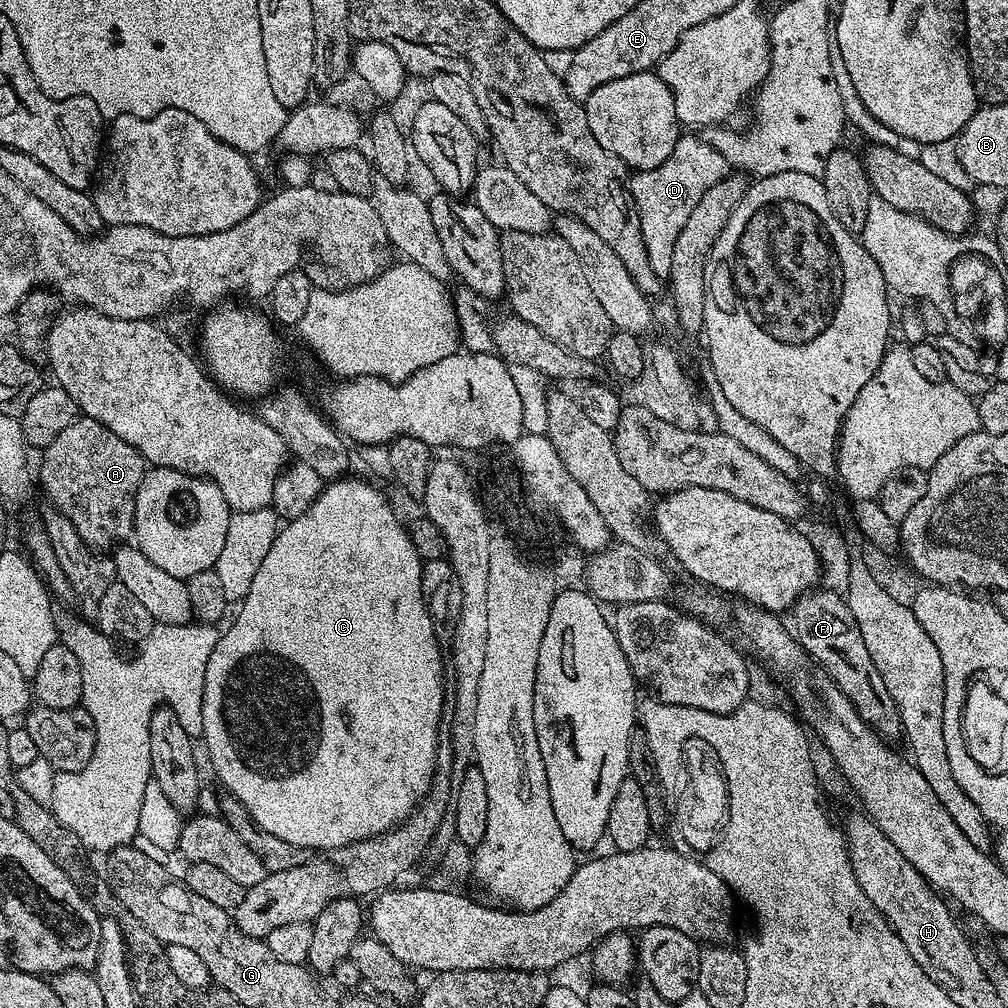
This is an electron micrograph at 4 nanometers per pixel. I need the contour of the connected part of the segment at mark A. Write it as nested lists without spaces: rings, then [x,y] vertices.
[[[81,415],[43,449],[41,456],[44,457],[40,468],[38,464],[39,487],[48,495],[51,507],[76,527],[79,539],[84,539],[92,548],[108,550],[133,535],[131,519],[104,520],[107,516],[132,518],[136,515],[136,495],[146,471],[146,461],[130,442],[118,438],[105,424]]]

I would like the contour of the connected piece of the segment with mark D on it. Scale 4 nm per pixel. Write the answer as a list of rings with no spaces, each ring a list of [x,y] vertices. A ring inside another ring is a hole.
[[[681,135],[674,150],[670,150],[670,158],[666,158],[666,162],[653,168],[639,169],[629,179],[628,189],[638,210],[646,258],[650,258],[650,270],[654,270],[656,276],[668,277],[670,254],[682,226],[686,226],[686,218],[690,218],[694,206],[702,202],[706,190],[710,190],[714,182],[722,182],[729,172],[728,160],[714,146],[710,146],[707,139]]]

